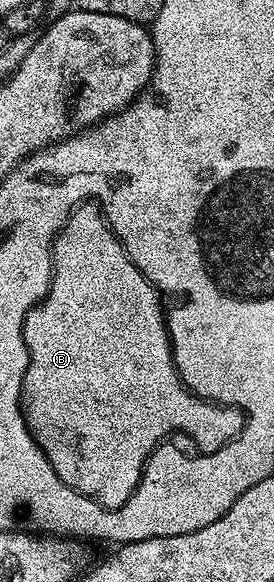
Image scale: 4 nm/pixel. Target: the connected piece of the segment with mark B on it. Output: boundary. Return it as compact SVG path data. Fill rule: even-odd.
M84 203L76 207L71 212L71 217L63 224L63 229L55 236L55 243L53 246L53 268L51 271L51 286L49 291L43 296L43 300L31 308L26 319L23 321L23 342L27 348L27 370L25 371L25 379L23 380L23 395L21 398L21 408L23 411L23 417L27 421L27 430L31 432L31 438L39 444L39 448L42 449L44 455L49 459L49 463L53 467L53 471L57 471L57 475L66 483L70 489L75 489L81 495L85 495L89 499L93 499L96 503L103 506L105 509L120 509L125 502L130 499L133 495L133 491L139 486L140 479L143 478L143 469L147 466L147 461L151 458L151 453L156 447L168 440L167 437L170 433L184 433L187 437L192 437L195 440L196 450L202 451L203 453L215 453L221 447L225 447L228 443L236 437L237 434L243 429L243 423L245 420L245 414L243 410L235 408L234 405L225 405L222 403L216 403L214 400L202 401L199 397L194 397L191 394L192 390L184 386L182 379L179 378L179 372L175 370L175 360L171 354L171 340L167 338L167 323L165 320L165 305L162 305L161 294L158 289L152 285L151 280L141 272L134 263L129 259L129 255L123 249L122 243L115 237L115 233L108 225L107 220L103 218L103 214L99 211L98 204L95 203Z

